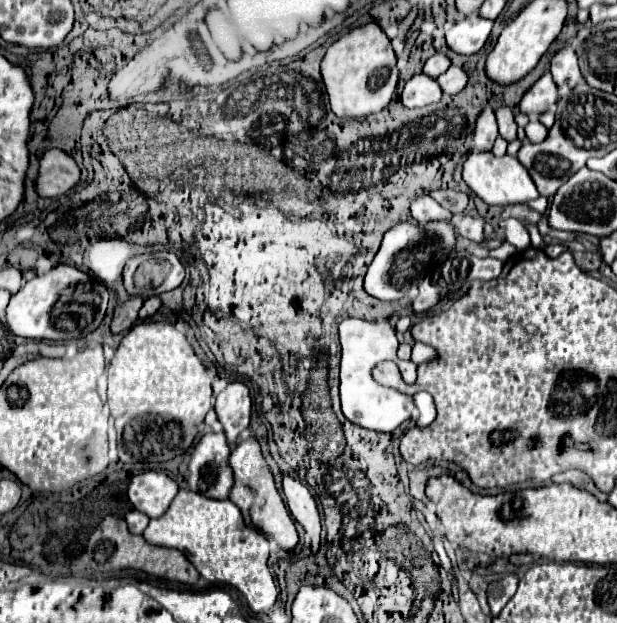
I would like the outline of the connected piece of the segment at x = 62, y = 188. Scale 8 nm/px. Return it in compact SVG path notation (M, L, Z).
M60 148L44 152L40 160L40 176L36 180L36 188L42 198L62 196L78 182L80 182L80 166L68 152Z

